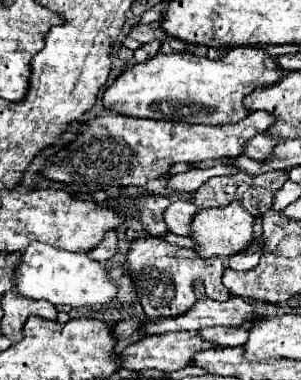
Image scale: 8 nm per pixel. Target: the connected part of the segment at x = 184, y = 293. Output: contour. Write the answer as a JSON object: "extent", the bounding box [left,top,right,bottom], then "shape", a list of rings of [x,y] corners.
{"extent":[124,237,232,317],"shape":[[[158,237],[130,241],[124,267],[134,283],[138,299],[148,317],[166,317],[166,315],[174,317],[176,313],[184,313],[186,309],[190,309],[190,305],[196,301],[194,295],[196,281],[204,283],[208,297],[214,297],[214,301],[226,301],[232,297],[232,293],[222,283],[224,265],[220,257],[200,259],[194,257],[194,253],[188,253],[188,249],[180,249]]]}

